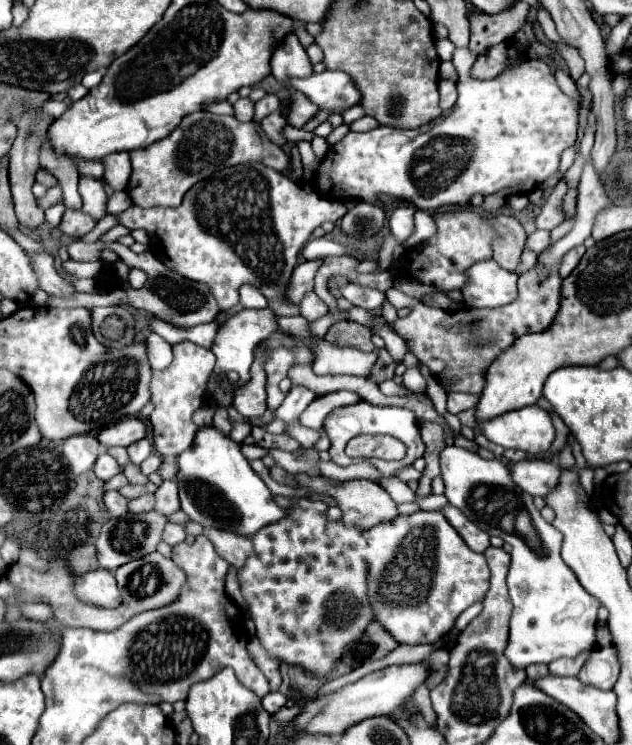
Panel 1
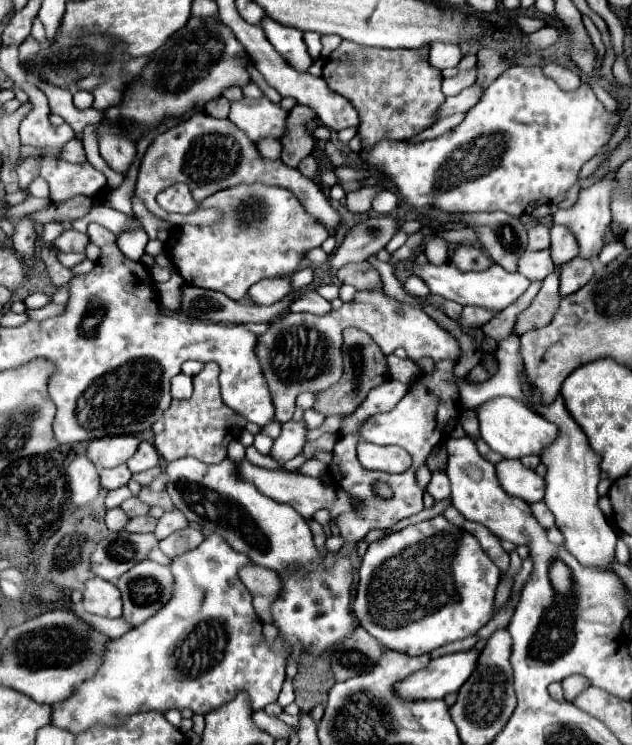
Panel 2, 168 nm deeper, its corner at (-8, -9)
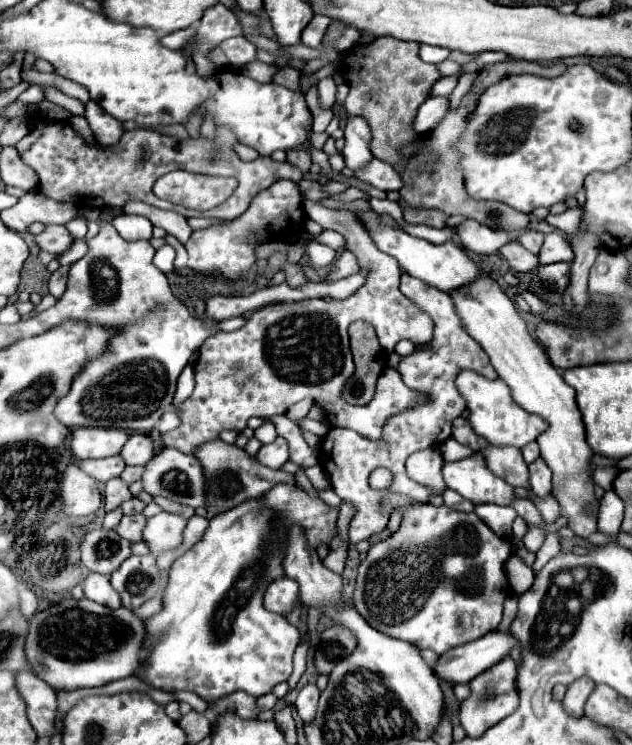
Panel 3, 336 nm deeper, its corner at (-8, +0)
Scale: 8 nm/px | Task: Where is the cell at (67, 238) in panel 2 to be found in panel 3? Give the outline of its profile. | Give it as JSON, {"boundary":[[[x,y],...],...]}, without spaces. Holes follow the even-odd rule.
{"boundary":[[[47,224],[45,230],[41,234],[35,236],[35,244],[51,254],[63,254],[69,246],[71,246],[71,236],[67,232],[65,226],[57,226],[57,224]]]}

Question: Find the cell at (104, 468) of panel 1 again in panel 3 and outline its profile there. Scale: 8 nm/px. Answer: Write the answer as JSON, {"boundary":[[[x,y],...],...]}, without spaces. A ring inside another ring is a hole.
{"boundary":[[[109,456],[109,458],[101,458],[101,460],[79,460],[77,466],[81,466],[81,470],[85,470],[95,480],[109,482],[111,478],[121,476],[125,462],[119,456]]]}

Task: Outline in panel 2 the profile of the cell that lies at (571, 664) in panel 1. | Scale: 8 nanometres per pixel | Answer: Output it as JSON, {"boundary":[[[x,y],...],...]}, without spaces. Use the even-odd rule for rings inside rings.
{"boundary":[[[571,675],[567,679],[561,681],[563,685],[563,691],[565,691],[565,701],[573,701],[583,689],[587,689],[591,683],[589,679],[585,679],[583,675]]]}

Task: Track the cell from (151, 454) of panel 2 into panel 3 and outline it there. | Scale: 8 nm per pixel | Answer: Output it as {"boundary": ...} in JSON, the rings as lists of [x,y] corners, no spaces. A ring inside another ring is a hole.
{"boundary":[[[131,434],[129,442],[125,442],[121,450],[121,458],[129,466],[143,466],[153,458],[153,442],[147,434]]]}

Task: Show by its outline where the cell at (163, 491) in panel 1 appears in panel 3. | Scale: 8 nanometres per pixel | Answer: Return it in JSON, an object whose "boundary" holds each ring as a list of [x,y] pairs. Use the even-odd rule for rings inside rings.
{"boundary":[[[161,512],[147,520],[147,526],[143,530],[143,542],[149,546],[149,552],[153,556],[159,556],[167,550],[175,550],[181,544],[185,524],[185,518]]]}

